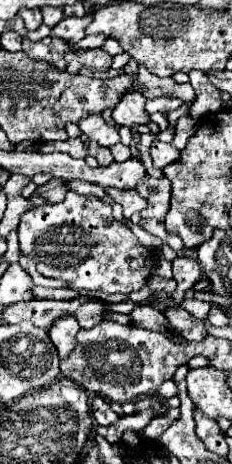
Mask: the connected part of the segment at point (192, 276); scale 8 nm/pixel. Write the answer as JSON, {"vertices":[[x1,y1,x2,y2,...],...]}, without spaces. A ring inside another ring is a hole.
{"vertices":[[178,257,172,263,172,271,174,271,174,279,178,283,178,289,174,293,176,301,184,299,184,291,190,289,194,283,198,283,202,279,202,265,196,259,190,257]]}

